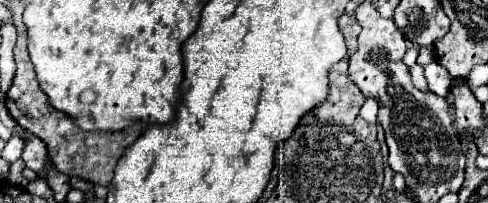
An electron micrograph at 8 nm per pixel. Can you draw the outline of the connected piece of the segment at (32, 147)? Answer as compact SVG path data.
M16 129L16 133L24 139L24 153L22 159L26 163L28 169L32 171L46 171L46 163L48 163L48 151L46 145L34 137L32 133L26 133L26 129Z

